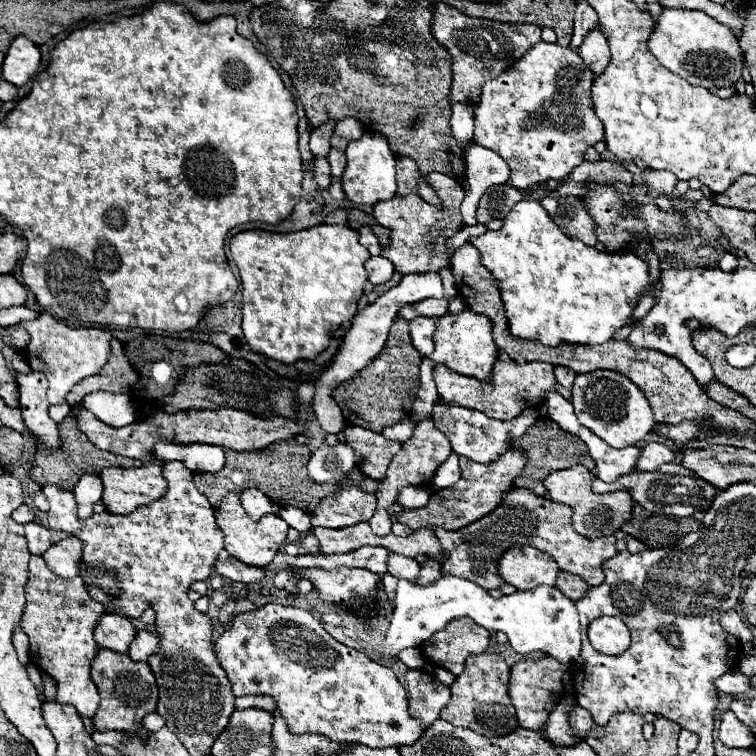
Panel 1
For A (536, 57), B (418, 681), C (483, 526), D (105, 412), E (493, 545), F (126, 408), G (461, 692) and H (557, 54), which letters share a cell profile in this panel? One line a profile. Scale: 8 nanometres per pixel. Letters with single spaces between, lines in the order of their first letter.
A H
B
C E
D F
G

